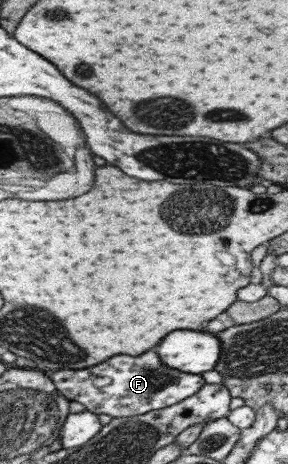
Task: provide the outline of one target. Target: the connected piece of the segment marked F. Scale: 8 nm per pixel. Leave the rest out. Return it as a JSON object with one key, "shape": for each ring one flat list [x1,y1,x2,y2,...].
{"shape":[[146,351,136,357,116,355,94,367,54,371,49,378,59,394,69,402,76,401,90,413,105,413,112,418,142,415,174,405,194,395,204,385,201,374,182,373,160,364,155,351]]}

